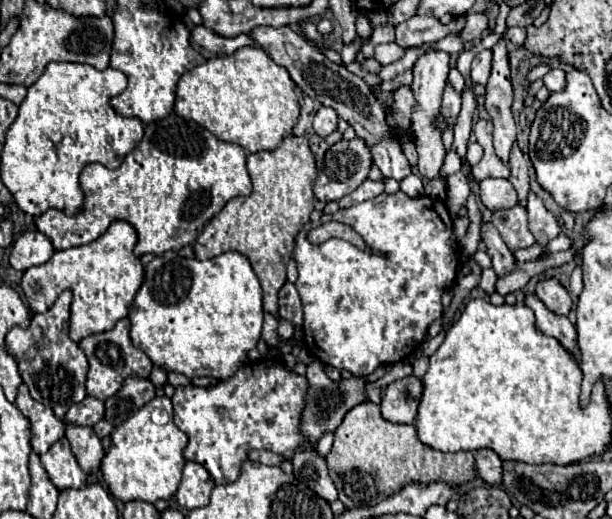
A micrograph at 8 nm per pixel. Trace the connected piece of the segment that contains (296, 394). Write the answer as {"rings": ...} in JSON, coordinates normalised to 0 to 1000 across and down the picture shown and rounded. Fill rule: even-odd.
{"rings":[[[451,692],[399,703],[376,730],[346,746],[288,746],[281,765],[284,815],[307,838],[304,888],[327,892],[353,934],[369,934],[389,923],[392,892],[412,865],[448,869],[467,888],[477,888],[484,865],[516,865],[516,854],[507,854],[490,830],[503,746],[497,723],[471,715]]]}

